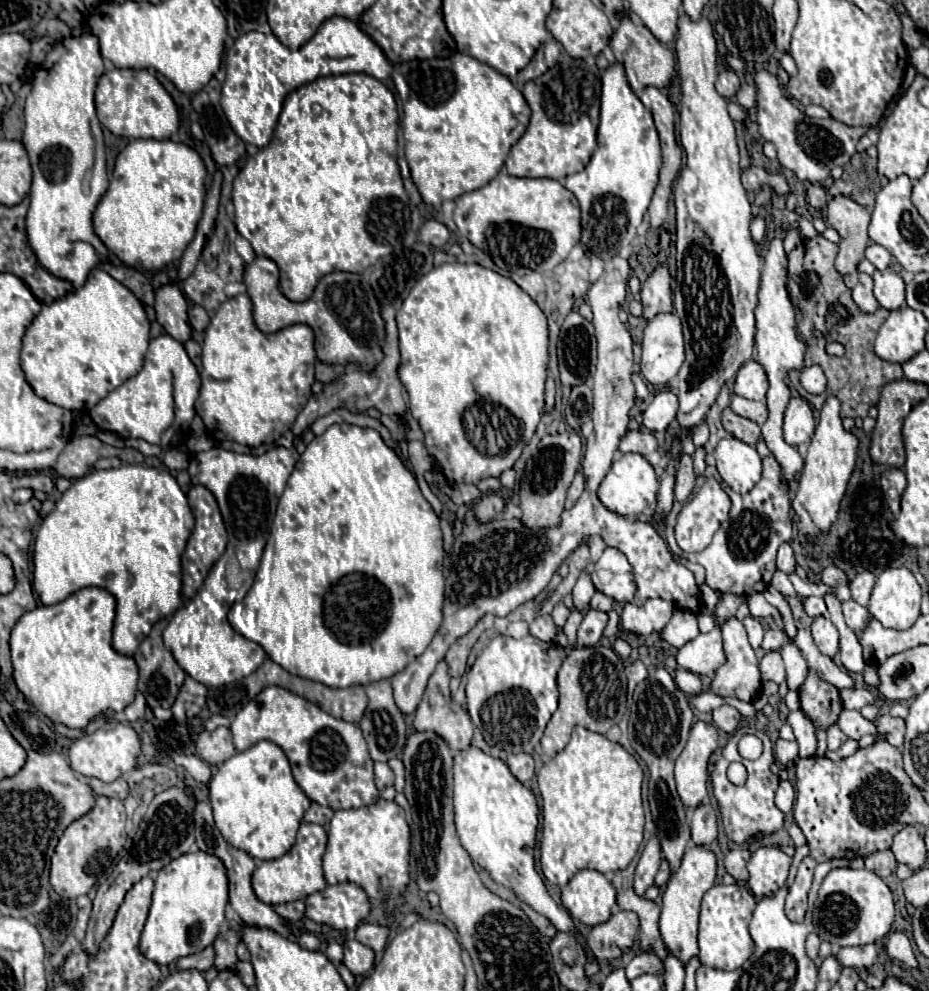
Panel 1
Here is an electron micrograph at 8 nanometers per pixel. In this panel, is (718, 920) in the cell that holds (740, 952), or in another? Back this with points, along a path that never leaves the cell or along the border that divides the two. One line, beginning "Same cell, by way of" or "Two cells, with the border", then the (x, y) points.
Same cell, by way of (735, 952), (726, 924)

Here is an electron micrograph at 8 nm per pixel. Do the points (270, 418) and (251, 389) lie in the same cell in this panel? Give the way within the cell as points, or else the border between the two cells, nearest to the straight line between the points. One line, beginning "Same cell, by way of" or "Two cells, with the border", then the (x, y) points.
Same cell, by way of (251, 399)

